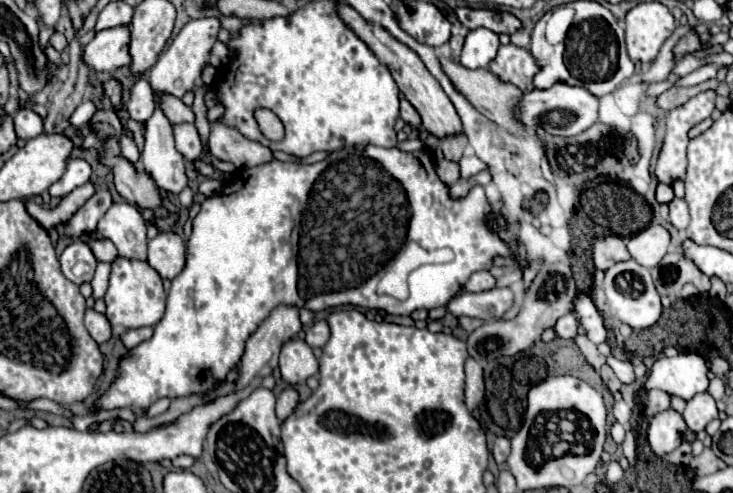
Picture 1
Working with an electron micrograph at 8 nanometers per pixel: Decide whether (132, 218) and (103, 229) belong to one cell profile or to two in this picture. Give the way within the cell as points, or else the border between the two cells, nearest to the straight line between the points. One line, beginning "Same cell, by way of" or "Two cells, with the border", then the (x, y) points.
Same cell, by way of (118, 229)

